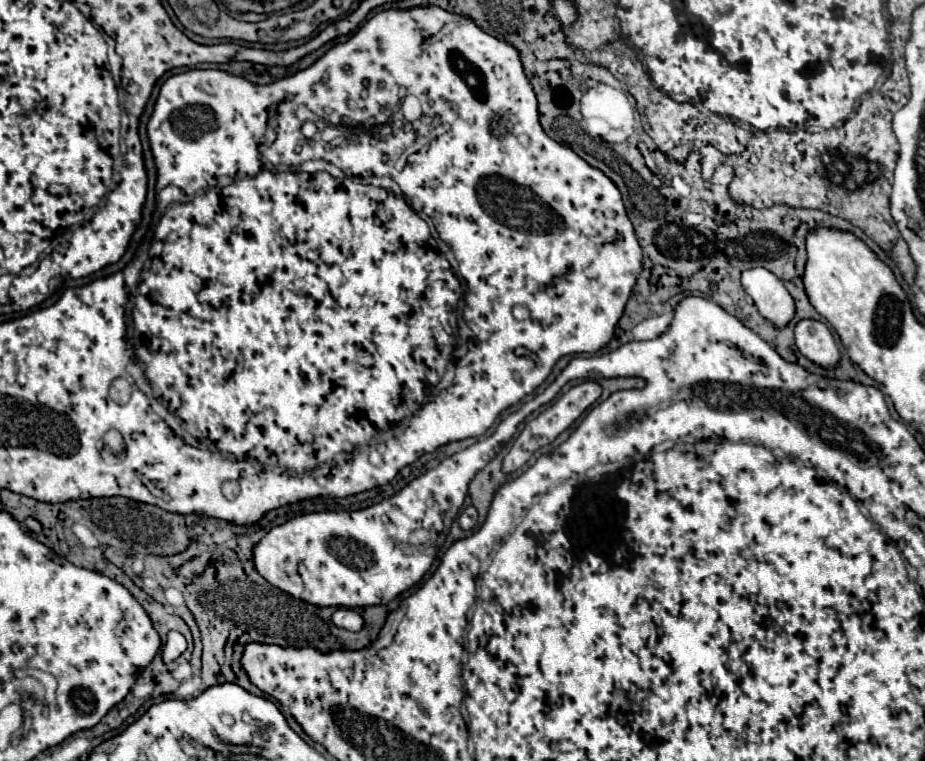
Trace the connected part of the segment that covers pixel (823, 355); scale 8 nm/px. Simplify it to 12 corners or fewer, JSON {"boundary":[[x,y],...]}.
{"boundary":[[798,322],[796,346],[804,358],[828,370],[840,350],[822,322]]}

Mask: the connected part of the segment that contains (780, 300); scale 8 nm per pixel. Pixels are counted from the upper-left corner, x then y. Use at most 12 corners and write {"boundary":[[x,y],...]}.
{"boundary":[[750,268],[742,286],[758,312],[784,328],[794,300],[772,272]]}

